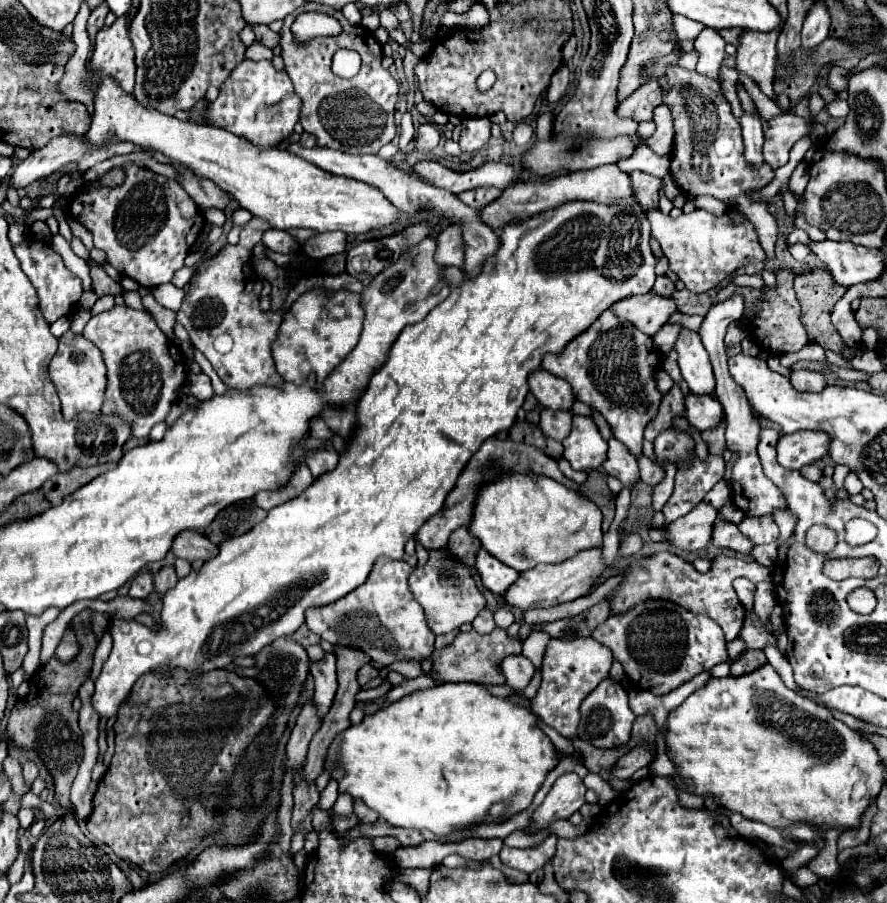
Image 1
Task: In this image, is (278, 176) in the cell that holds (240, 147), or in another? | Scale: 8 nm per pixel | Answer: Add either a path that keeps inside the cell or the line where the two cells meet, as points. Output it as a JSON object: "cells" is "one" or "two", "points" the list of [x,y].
{"cells":"one","points":[[267,174]]}

